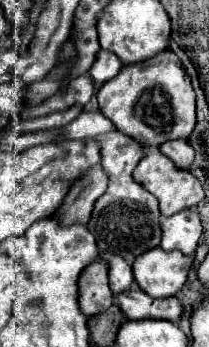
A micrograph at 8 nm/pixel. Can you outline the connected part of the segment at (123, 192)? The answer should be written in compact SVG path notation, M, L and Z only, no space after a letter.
M110 131L96 135L94 141L98 141L100 153L102 153L102 167L108 171L110 183L106 193L96 201L92 217L88 221L88 229L96 237L96 245L102 253L108 255L120 255L126 261L134 261L138 255L154 249L160 245L160 211L158 211L158 201L142 189L132 179L132 171L142 159L144 151L142 145L120 131Z

